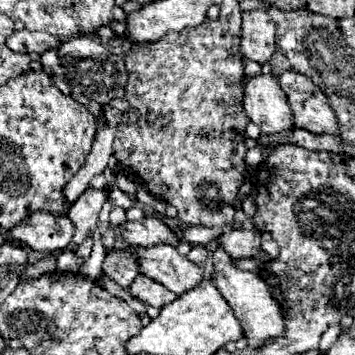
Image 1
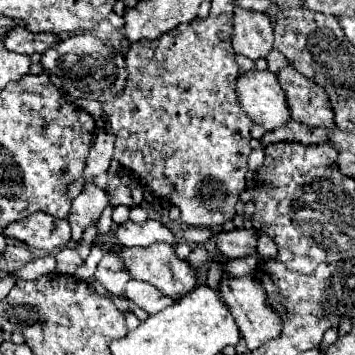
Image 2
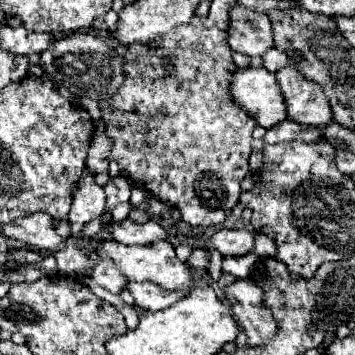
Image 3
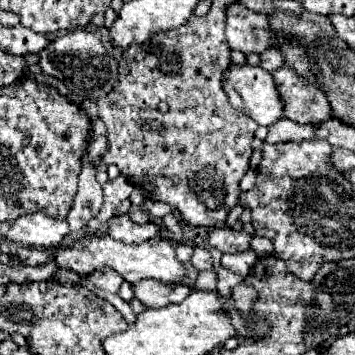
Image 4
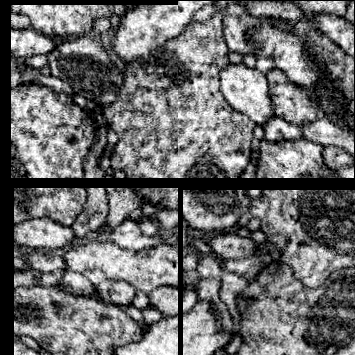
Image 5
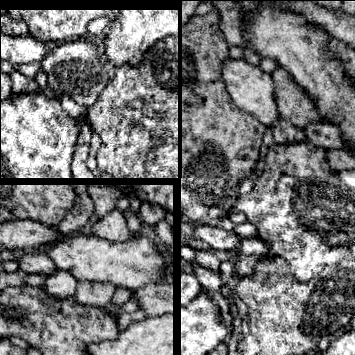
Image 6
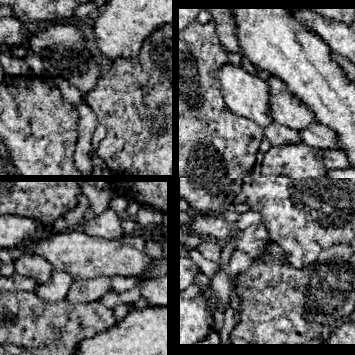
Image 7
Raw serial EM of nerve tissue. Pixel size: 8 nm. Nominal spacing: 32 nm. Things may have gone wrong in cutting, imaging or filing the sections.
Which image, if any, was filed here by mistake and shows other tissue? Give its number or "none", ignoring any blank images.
none

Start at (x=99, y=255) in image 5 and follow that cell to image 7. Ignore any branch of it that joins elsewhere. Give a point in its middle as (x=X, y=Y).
(x=82, y=257)

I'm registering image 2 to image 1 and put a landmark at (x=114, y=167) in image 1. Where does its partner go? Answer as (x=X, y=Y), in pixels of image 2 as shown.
(x=116, y=168)

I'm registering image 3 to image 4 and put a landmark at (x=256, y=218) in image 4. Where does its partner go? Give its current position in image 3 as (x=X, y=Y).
(x=256, y=218)

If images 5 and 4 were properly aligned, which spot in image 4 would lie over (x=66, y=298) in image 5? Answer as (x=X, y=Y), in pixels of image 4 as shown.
(x=55, y=293)

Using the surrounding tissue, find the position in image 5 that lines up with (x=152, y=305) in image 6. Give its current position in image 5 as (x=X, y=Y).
(x=170, y=303)

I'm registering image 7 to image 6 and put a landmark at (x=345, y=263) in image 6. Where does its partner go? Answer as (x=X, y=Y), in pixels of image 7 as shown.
(x=340, y=248)

